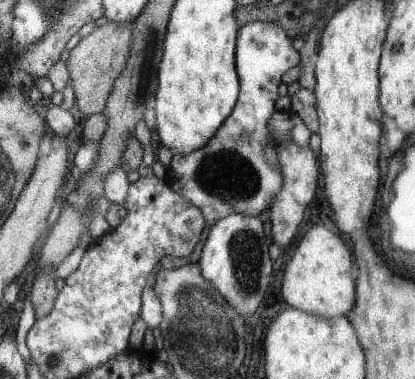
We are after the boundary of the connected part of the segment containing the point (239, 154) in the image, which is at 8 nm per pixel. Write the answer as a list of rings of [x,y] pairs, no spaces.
[[[250,22],[238,29],[235,66],[240,80],[240,93],[229,117],[204,146],[189,154],[174,153],[165,170],[164,179],[168,185],[202,212],[205,226],[201,231],[201,239],[186,257],[162,258],[162,269],[171,270],[197,263],[204,240],[218,219],[228,214],[258,216],[261,211],[268,211],[281,190],[284,177],[277,160],[277,147],[272,146],[273,137],[269,133],[268,121],[275,111],[274,101],[278,97],[276,87],[280,77],[284,77],[282,73],[298,66],[299,62],[298,52],[291,50],[293,45],[285,37],[284,31],[270,22]]]

